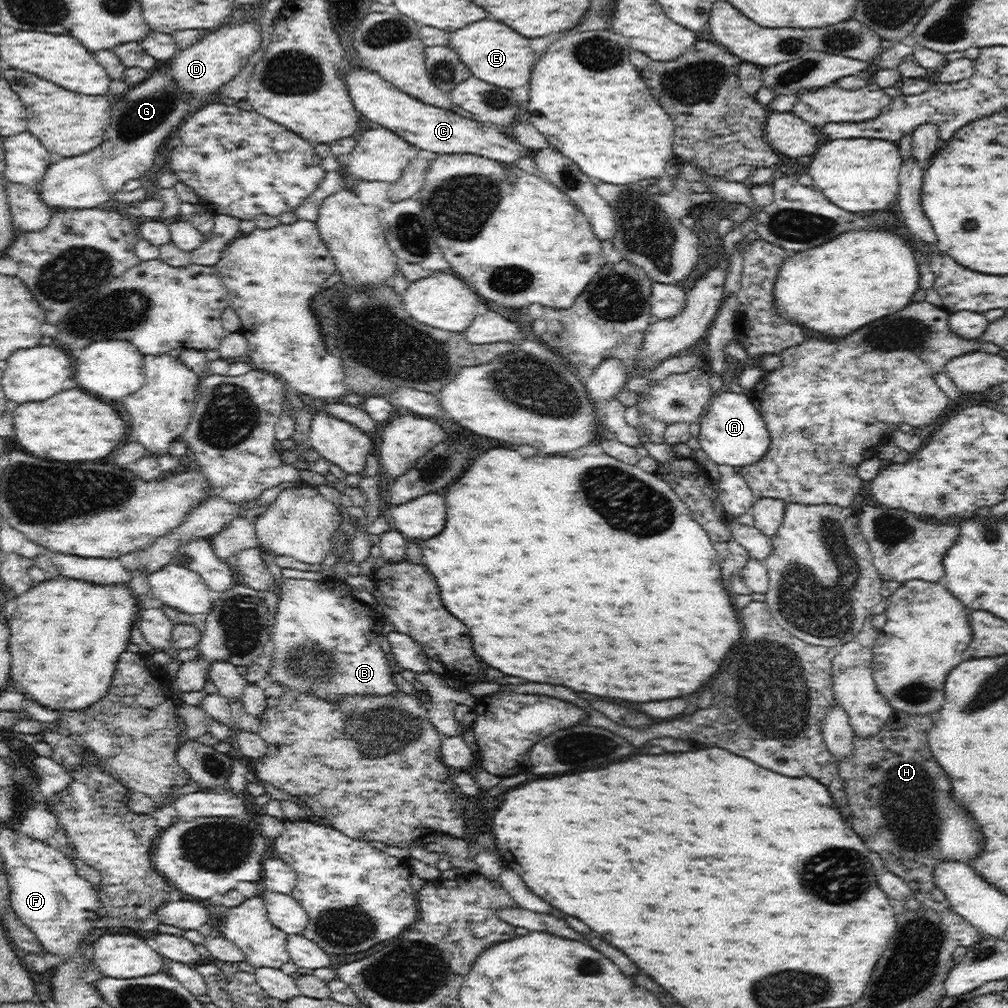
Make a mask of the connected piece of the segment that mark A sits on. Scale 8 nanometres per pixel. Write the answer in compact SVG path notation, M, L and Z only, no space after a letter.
M718 392L711 399L699 424L699 443L716 464L741 468L758 462L770 448L770 431L759 414L759 409L750 400L750 394Z

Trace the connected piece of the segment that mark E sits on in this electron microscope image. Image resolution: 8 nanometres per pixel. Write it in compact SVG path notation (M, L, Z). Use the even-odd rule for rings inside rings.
M480 20L476 24L466 24L451 32L449 38L449 45L457 52L460 60L469 68L472 75L510 90L530 84L532 68L536 64L536 54L532 52L528 44L530 42L524 36L500 24L498 20Z

